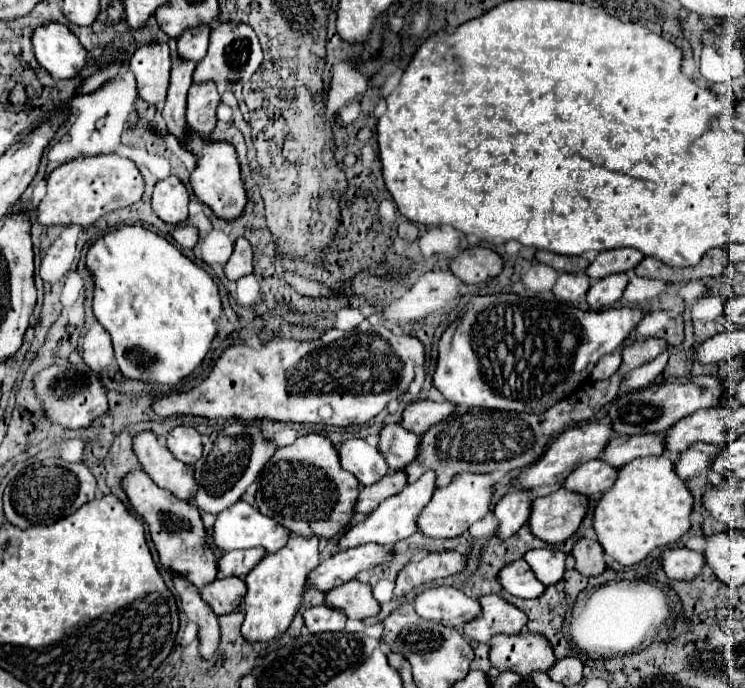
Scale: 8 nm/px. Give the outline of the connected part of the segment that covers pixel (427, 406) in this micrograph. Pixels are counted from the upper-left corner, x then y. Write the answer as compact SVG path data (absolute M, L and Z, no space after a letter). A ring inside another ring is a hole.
M420 400L410 406L406 406L402 416L402 426L406 430L412 430L416 434L428 432L436 422L446 420L456 406L452 402L432 402L432 400Z

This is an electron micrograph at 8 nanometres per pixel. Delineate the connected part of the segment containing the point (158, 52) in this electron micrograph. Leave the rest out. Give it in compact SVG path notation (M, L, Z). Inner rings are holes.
M152 42L140 46L130 60L130 70L138 82L138 96L148 104L160 106L166 100L172 70L168 44Z

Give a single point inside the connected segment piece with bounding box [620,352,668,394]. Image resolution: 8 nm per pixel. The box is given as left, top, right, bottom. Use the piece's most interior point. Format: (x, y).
(646, 374)

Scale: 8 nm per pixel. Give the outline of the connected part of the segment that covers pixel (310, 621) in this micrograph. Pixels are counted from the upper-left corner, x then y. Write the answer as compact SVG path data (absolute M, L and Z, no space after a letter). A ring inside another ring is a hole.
M316 606L304 610L304 622L310 632L340 632L344 630L346 616L340 610L328 606Z

